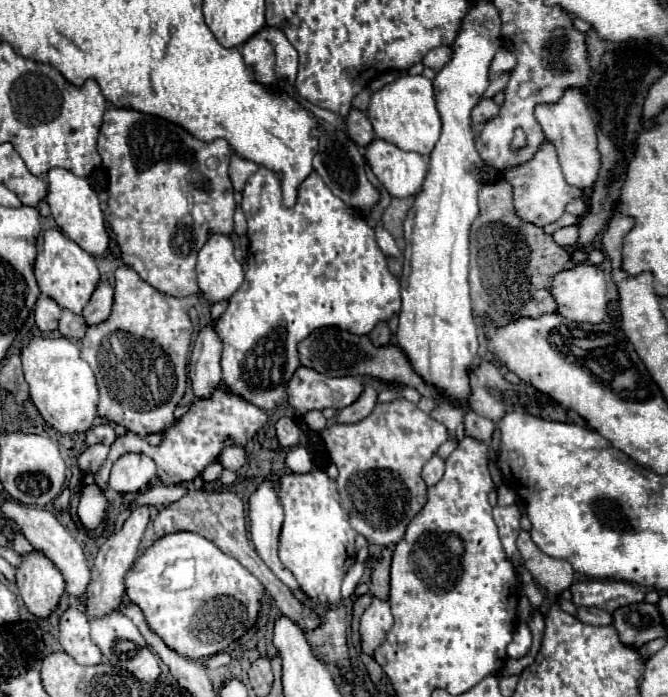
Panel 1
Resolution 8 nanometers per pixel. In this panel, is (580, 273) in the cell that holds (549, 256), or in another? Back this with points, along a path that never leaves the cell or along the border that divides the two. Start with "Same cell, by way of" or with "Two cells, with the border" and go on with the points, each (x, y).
Two cells, with the border (557, 312), (557, 305), (549, 292), (549, 286), (555, 274), (572, 268), (575, 266), (575, 263)

